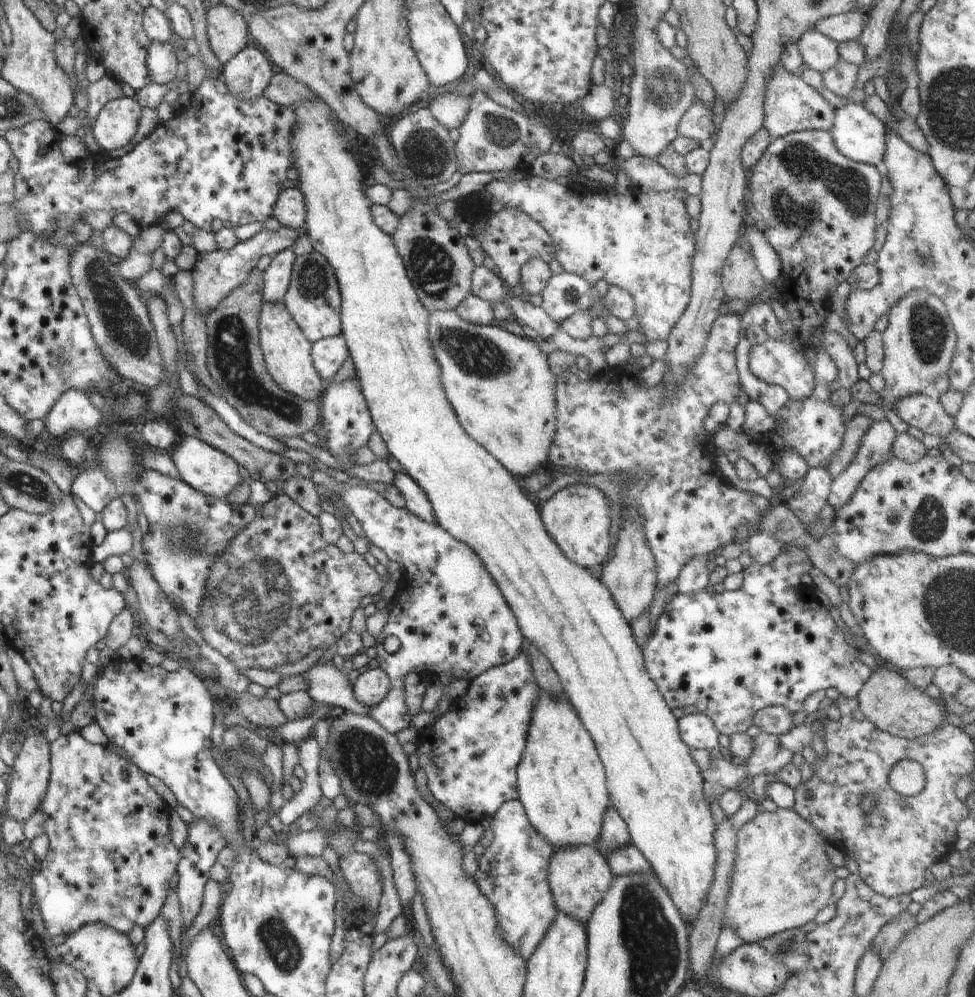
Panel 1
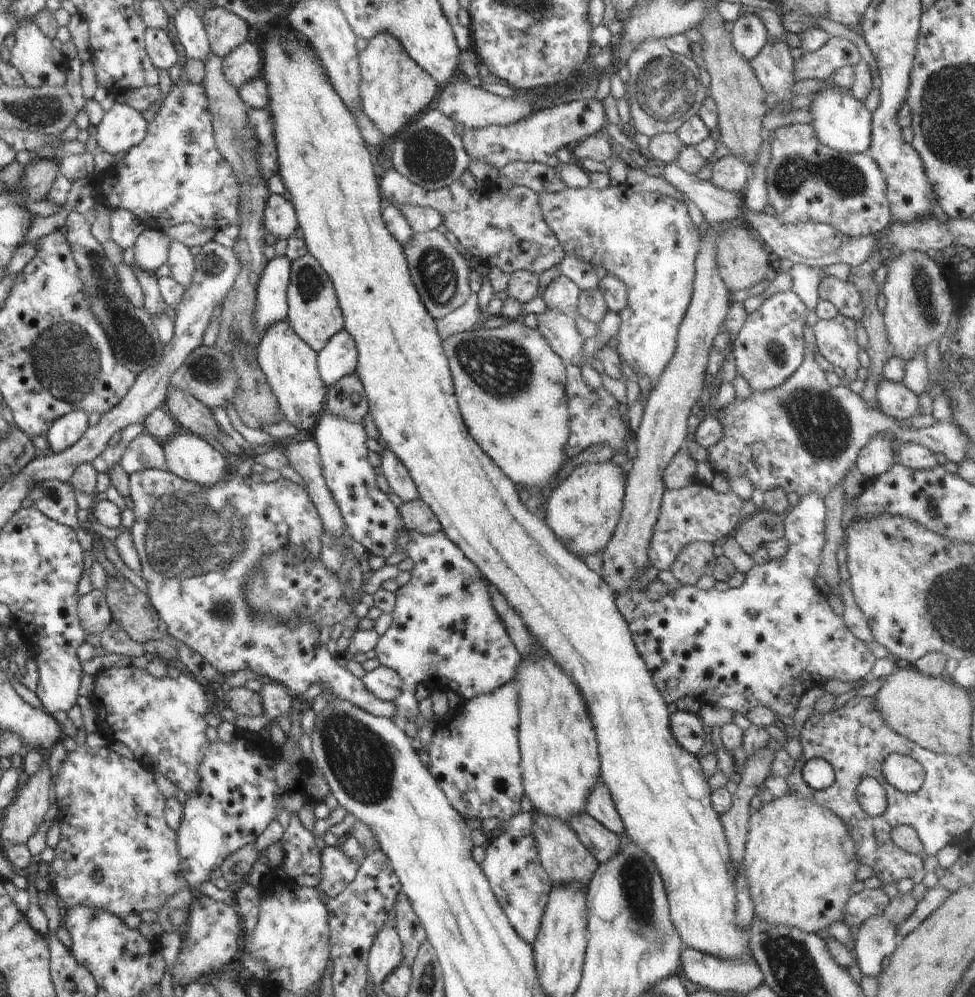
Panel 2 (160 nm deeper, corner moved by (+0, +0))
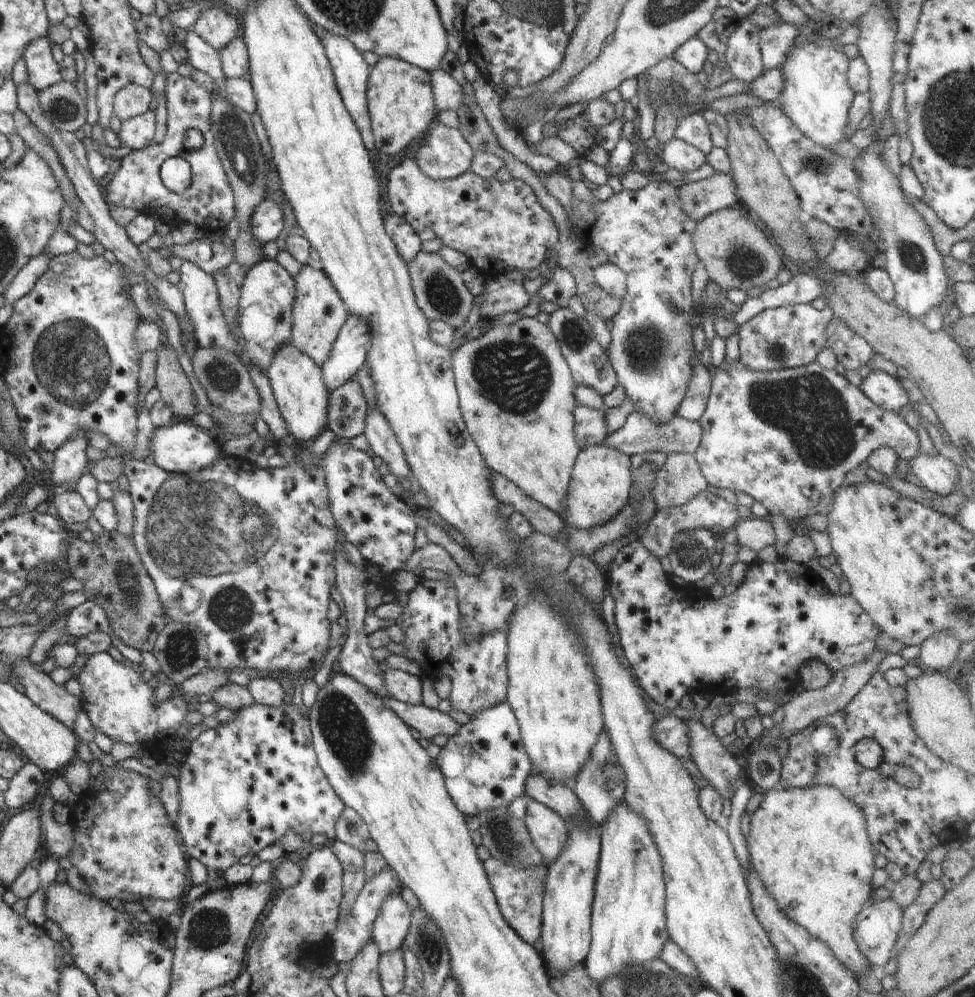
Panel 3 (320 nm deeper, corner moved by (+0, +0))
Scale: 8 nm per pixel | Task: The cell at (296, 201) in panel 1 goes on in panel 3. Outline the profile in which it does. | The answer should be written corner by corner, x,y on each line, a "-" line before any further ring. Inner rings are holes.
264,199
249,218
249,233
264,245
271,240
276,240
284,230
284,213
281,208

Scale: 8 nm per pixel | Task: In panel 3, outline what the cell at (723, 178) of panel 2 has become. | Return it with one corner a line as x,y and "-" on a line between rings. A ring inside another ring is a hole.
714,173
699,181
677,184
677,191
682,210
696,222
721,208
740,205
731,175

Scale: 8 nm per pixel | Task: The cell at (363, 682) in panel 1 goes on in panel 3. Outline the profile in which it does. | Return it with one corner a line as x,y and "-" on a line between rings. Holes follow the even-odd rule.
391,669
385,672
384,680
385,689
391,694
391,698
411,705
422,705
422,676

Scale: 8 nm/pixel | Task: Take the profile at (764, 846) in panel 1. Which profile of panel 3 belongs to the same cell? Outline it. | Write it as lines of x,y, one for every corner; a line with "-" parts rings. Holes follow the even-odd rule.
817,784
799,789
780,788
762,793
762,801
756,811
751,815
750,833
747,844
751,868
757,872
764,888
768,891
768,894
770,894
772,898
775,898
779,909
782,910
784,914
787,914
790,920
793,920
796,924
805,928
813,937
823,941
823,943
832,950
834,956
836,956
836,958
838,958
838,960
847,968
847,971
857,981
860,980
860,974
864,974
870,969
877,970
870,964
870,961
864,956
864,954
860,952
854,938
856,916
858,916
860,909
871,896
871,892
874,888
872,884
872,874
874,874
874,870
876,870
873,859
875,850
872,848
872,843
869,841
863,810
859,809
855,802
852,802
848,797
845,797
840,790
830,785

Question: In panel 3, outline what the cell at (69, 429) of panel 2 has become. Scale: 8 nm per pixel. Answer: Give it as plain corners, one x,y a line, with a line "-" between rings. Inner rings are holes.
81,433
68,439
59,446
54,453
52,464
52,482
58,490
75,491
79,478
86,472
89,464
86,457
88,441

